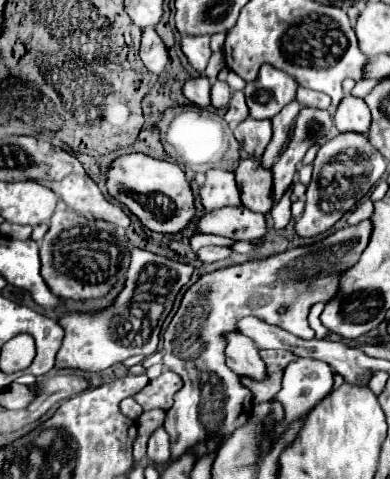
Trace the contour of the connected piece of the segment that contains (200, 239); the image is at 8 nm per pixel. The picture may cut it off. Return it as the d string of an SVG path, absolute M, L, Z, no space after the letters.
M198 234L193 236L190 239L190 246L192 247L192 250L198 251L204 246L208 245L226 245L230 246L232 244L236 243L235 241L225 238L222 236L212 235L212 234Z

